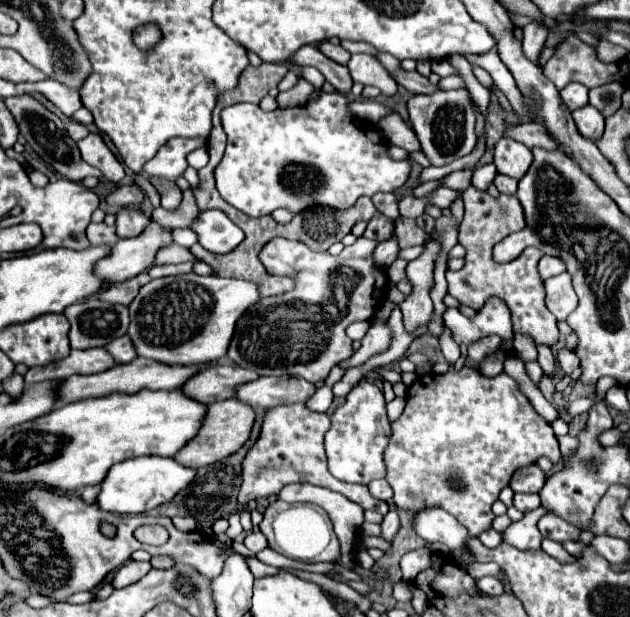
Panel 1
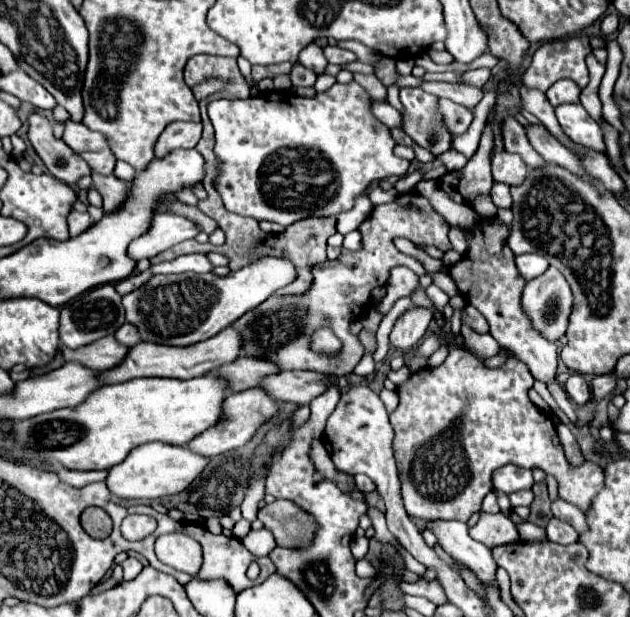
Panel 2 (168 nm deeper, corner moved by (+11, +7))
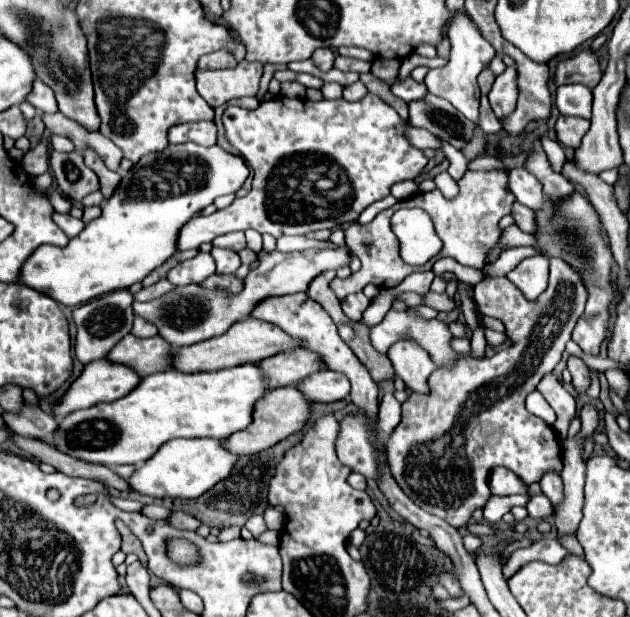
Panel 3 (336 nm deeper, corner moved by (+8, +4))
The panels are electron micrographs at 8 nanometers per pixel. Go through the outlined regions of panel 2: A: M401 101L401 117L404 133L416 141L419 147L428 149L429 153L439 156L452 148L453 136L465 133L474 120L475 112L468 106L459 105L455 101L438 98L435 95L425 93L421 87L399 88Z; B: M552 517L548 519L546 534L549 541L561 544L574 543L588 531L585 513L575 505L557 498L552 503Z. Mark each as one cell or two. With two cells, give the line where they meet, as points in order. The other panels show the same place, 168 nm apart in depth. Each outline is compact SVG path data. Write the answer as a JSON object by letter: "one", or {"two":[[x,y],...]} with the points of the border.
{"A":{"two":[[439,98],[438,109],[442,114],[442,120],[453,135]]},"B":{"two":[[552,516],[567,522],[579,535]]}}

